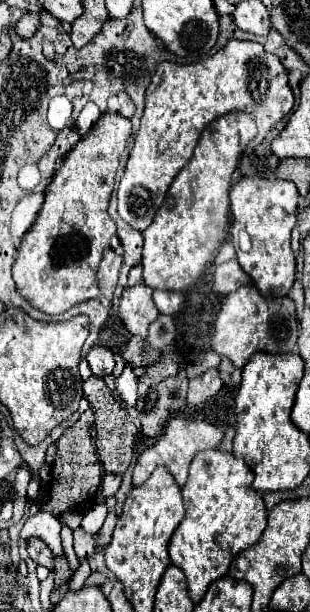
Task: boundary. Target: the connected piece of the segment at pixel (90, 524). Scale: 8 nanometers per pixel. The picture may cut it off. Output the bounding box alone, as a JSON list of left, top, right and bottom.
[82,504,108,534]

